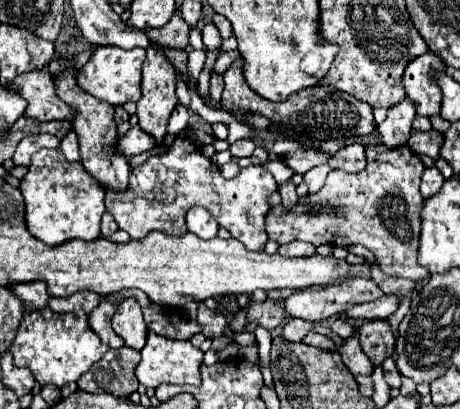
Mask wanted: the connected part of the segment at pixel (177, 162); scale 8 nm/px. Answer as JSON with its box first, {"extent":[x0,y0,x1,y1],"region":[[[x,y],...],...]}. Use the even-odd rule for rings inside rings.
{"extent":[106,132,278,250],"region":[[[184,132],[174,138],[164,154],[150,156],[142,166],[132,168],[126,194],[110,194],[110,190],[106,190],[106,210],[114,216],[120,230],[140,240],[152,230],[160,230],[168,236],[186,234],[186,212],[194,206],[202,206],[248,250],[264,250],[268,242],[268,198],[276,190],[278,184],[274,176],[262,166],[242,168],[236,178],[224,180],[218,166],[212,164],[212,160],[202,154],[202,148]]]}

